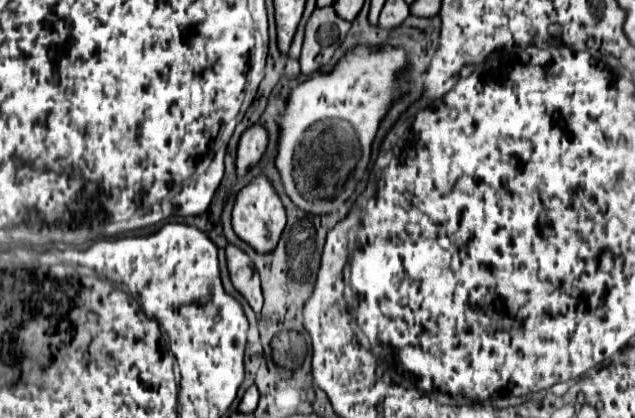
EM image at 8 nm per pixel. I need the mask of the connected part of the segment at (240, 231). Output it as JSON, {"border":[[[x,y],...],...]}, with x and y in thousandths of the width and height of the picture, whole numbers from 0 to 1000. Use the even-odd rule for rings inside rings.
{"border":[[[417,421],[402,426],[392,445],[386,445],[370,478],[370,498],[367,498],[367,550],[370,560],[389,579],[402,603],[408,608],[424,608],[433,598],[443,555],[449,545],[449,498],[436,469],[436,459],[430,455],[427,435]]]}

